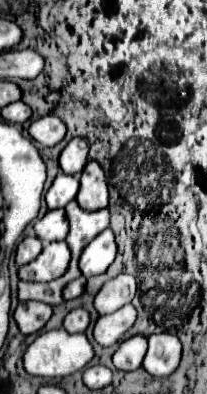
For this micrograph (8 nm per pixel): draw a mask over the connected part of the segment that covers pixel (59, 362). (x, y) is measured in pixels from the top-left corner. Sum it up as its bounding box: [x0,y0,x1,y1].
[23,328,95,378]

